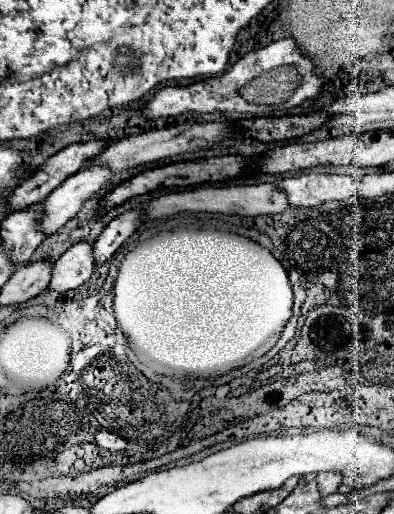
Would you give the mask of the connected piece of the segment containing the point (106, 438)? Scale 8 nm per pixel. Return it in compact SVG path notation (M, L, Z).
M102 430L102 432L96 434L96 444L98 444L100 448L114 450L114 452L120 452L120 450L126 448L126 440L124 440L124 438L120 438L120 436L114 434L114 432L106 432L106 430Z

